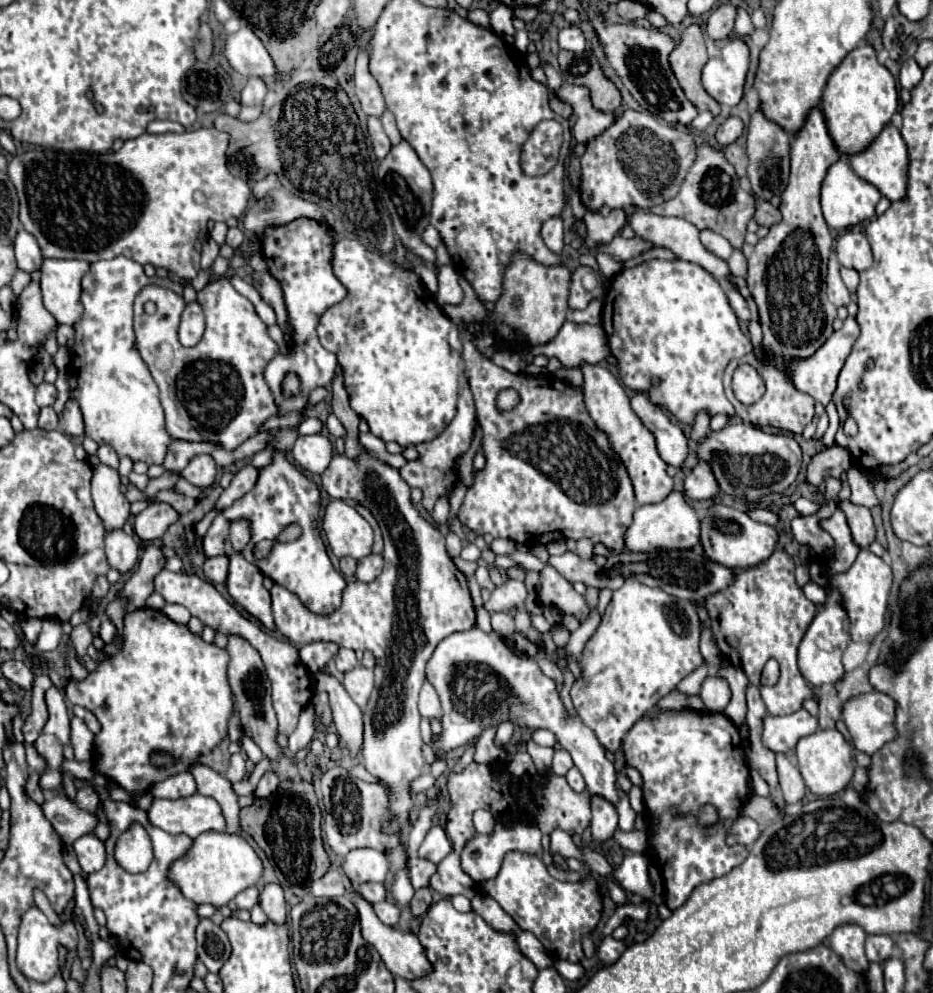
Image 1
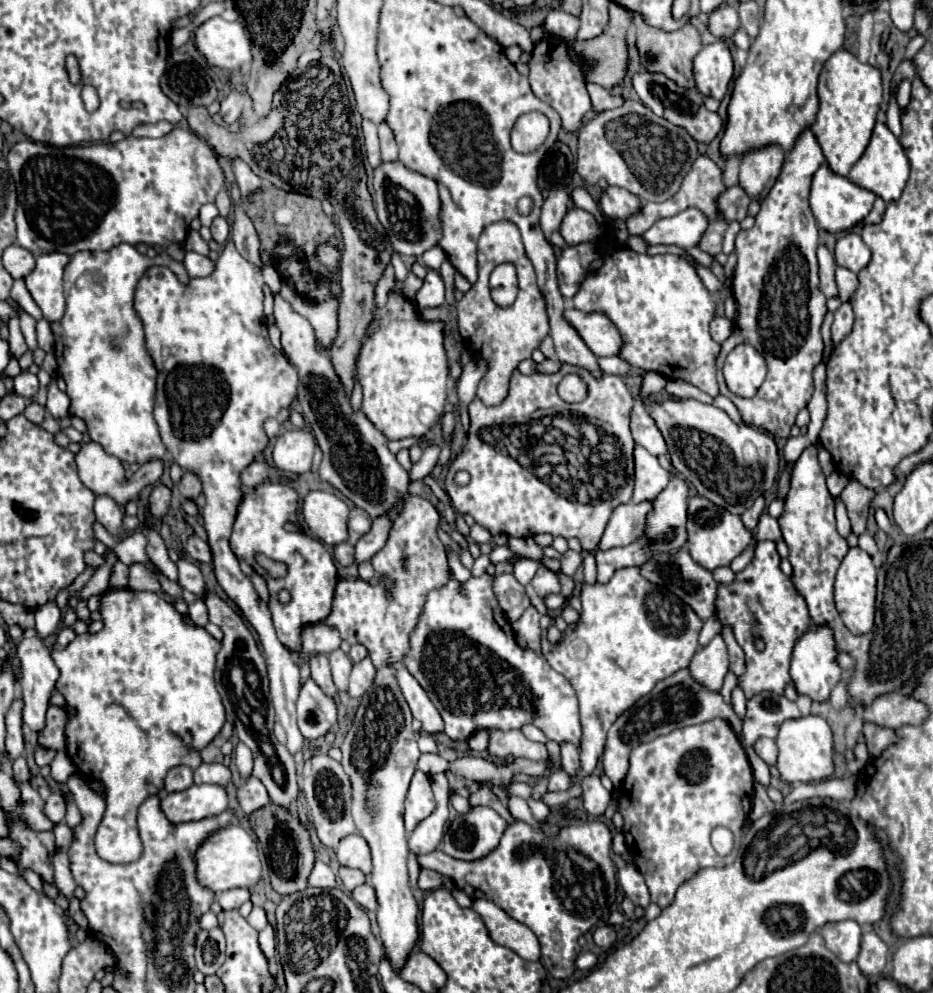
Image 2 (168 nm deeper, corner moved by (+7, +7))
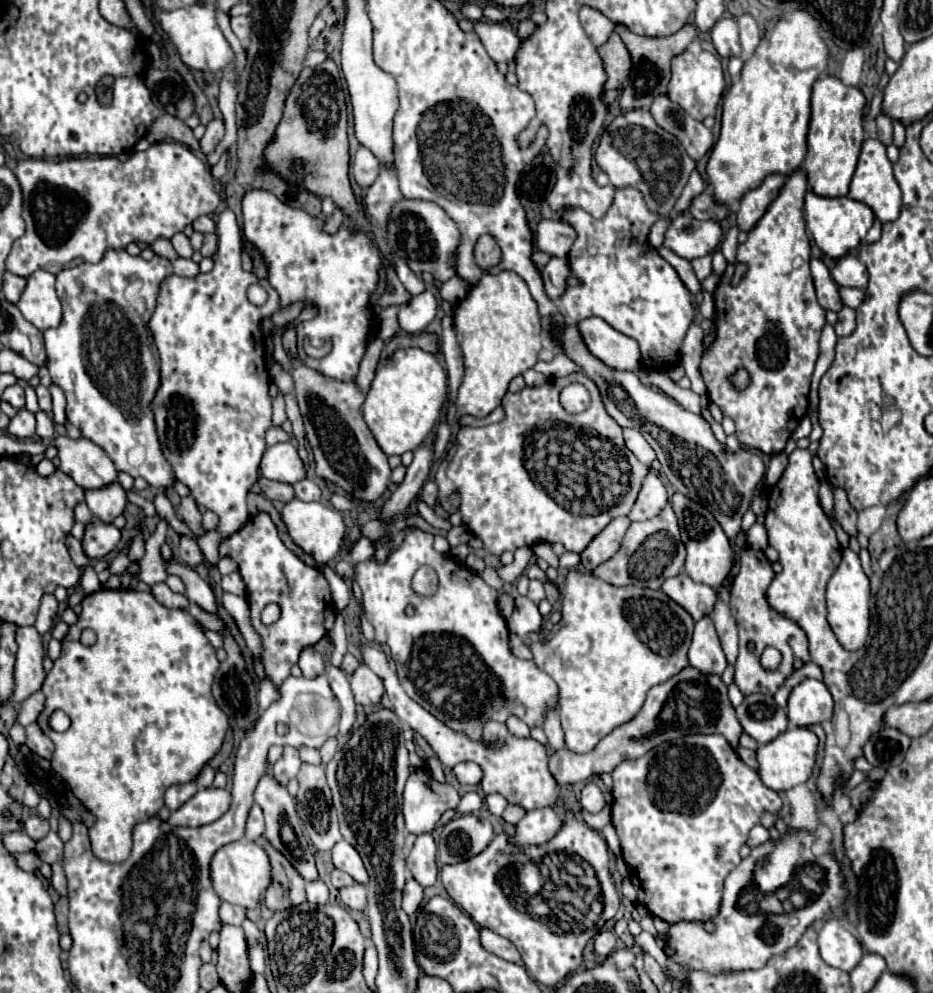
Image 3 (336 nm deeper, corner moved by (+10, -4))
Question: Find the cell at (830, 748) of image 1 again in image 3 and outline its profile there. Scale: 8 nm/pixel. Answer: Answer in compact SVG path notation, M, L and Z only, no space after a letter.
M789 727L785 733L773 739L773 743L767 743L765 747L757 749L761 781L777 793L789 791L795 785L805 783L813 775L813 767L817 761L817 747L819 747L819 737L809 727Z

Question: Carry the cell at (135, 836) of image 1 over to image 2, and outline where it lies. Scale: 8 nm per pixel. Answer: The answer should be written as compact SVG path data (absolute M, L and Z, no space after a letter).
M130 588L106 590L102 594L102 600L100 600L100 616L102 616L102 624L104 624L100 632L96 632L96 634L90 634L90 632L78 634L66 648L52 652L52 660L60 670L60 678L56 680L56 690L66 700L66 706L64 706L64 712L66 712L66 744L72 750L76 750L76 754L72 756L72 762L80 772L92 774L104 786L106 812L104 812L102 822L100 822L98 832L96 832L98 856L108 860L108 862L114 862L114 864L128 864L128 862L138 860L140 854L142 854L142 844L140 844L138 828L136 828L136 810L138 810L138 806L148 796L154 796L164 788L164 778L166 778L166 772L170 768L180 766L180 764L186 764L192 770L198 768L202 764L200 750L204 746L208 746L224 726L224 706L222 706L222 700L220 700L220 696L216 692L216 684L214 684L214 664L216 664L216 654L220 650L220 642L214 640L202 626L188 624L188 616L178 614L176 608L168 600L160 598L160 594L156 594L156 592L134 592Z

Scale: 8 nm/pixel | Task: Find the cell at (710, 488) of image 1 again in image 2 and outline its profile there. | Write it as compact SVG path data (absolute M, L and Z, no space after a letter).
M672 478L670 484L660 492L660 496L652 502L652 510L646 516L646 530L644 536L636 542L622 546L622 548L610 548L610 550L596 550L596 568L598 568L598 582L608 582L612 574L626 566L640 566L648 556L654 552L678 552L686 544L686 508L688 508L688 484L684 478Z

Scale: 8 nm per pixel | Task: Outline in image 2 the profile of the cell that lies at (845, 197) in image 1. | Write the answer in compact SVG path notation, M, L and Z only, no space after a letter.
M822 164L812 178L810 208L812 208L812 214L818 222L818 226L824 228L826 232L836 234L836 232L844 232L844 230L854 228L858 222L862 222L868 216L874 200L876 200L876 196L870 190L864 190L864 188L852 184L848 178L834 174L826 164Z

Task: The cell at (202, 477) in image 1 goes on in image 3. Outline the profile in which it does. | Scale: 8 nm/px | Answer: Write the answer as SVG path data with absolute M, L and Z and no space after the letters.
M191 495L187 497L181 497L181 503L179 503L179 515L181 519L189 525L189 529L195 533L195 535L201 535L203 529L201 529L201 511L197 509L197 503Z

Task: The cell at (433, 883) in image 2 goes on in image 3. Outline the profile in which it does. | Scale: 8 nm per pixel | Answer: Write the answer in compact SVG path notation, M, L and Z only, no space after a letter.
M409 879L407 885L405 885L405 891L403 891L403 909L407 915L413 915L419 905L423 901L423 887L415 881L415 879Z

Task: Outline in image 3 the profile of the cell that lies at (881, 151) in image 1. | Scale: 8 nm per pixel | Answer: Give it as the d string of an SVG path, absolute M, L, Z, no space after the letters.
M879 139L863 141L859 163L857 163L857 169L855 169L851 185L849 185L849 197L869 205L881 223L897 219L897 215L901 211L901 189L893 175L893 163L887 157L887 147Z

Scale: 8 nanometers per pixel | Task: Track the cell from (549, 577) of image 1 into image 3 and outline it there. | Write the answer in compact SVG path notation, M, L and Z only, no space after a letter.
M531 581L527 597L529 597L535 605L539 605L539 603L545 599L545 589L543 589L543 583L541 583L541 581Z

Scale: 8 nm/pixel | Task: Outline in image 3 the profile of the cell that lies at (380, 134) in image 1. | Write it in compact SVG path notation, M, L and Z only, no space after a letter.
M359 145L357 153L355 153L355 165L353 165L355 181L363 189L367 189L377 179L377 171L379 171L379 159L365 145Z

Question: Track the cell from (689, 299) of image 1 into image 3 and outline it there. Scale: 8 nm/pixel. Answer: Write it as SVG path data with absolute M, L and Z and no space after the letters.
M633 187L615 191L613 207L607 211L607 215L603 219L593 219L587 211L583 211L579 207L567 209L567 213L563 215L563 221L567 221L577 231L577 239L575 239L567 259L569 259L571 275L583 279L583 285L567 287L565 295L557 301L561 313L571 323L579 323L581 319L587 319L587 317L601 317L619 333L635 339L639 343L641 361L643 361L645 369L651 369L651 371L669 369L679 363L685 333L695 319L693 295L681 283L677 271L673 271L673 267L669 267L669 263L665 263L665 259L661 259L655 253L655 249L647 251L649 229L657 219L659 217L653 215L645 207L643 195Z

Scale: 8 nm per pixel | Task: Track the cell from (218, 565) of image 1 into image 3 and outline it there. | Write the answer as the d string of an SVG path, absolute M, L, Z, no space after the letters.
M181 537L181 547L179 547L179 559L189 565L189 567L197 567L203 561L203 553L197 547L197 543L189 537Z

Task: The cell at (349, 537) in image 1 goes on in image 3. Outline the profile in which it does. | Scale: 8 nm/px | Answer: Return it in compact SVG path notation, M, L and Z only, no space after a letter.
M293 499L285 505L283 509L283 521L289 529L289 535L293 537L293 541L309 555L313 555L313 559L317 563L329 563L341 543L343 543L343 535L345 535L345 523L343 523L343 517L339 515L339 511L319 503L319 501L301 501L301 499Z

